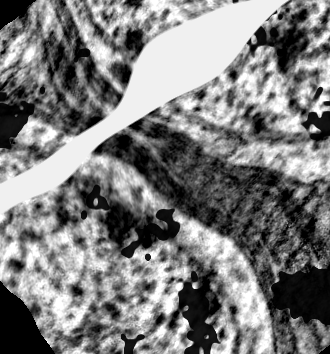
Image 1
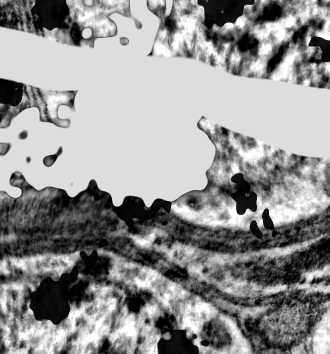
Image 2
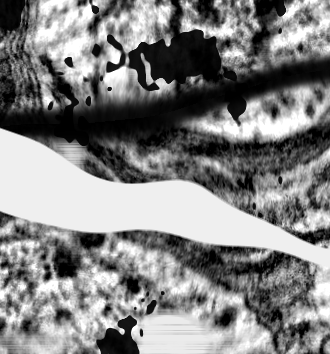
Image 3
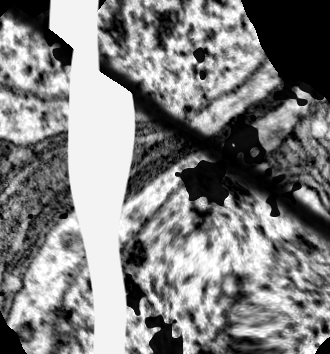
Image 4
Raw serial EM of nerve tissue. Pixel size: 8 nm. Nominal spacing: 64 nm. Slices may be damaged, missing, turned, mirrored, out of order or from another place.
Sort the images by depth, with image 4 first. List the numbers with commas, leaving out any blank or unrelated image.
4, 1, 3, 2

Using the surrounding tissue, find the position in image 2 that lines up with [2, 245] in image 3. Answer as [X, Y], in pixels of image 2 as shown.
[3, 284]

